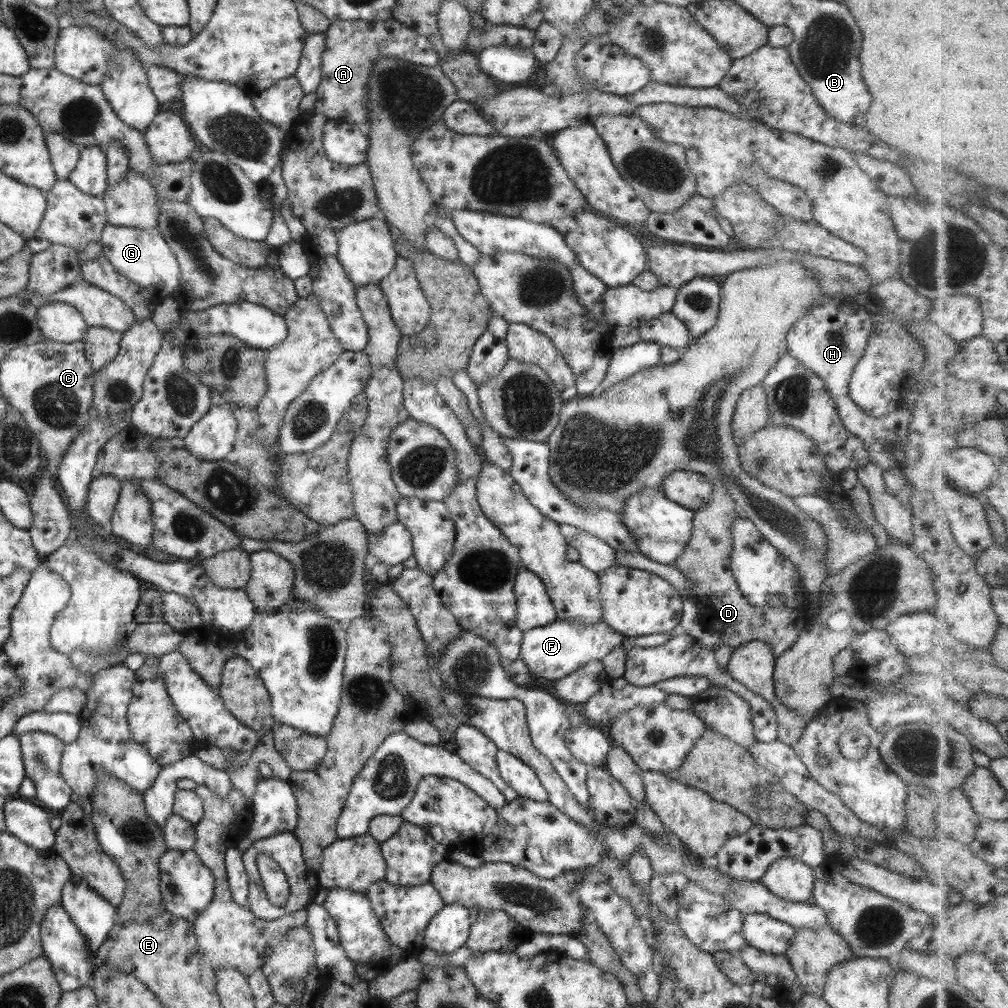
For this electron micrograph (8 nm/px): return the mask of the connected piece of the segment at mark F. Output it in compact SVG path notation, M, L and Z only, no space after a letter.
M556 620L552 624L532 628L523 633L520 656L528 670L535 676L546 680L560 680L583 668L593 660L602 660L613 648L620 646L624 636L618 634L604 621L594 624L579 623L578 621Z

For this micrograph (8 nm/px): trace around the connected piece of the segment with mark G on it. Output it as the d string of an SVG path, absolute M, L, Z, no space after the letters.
M107 223L99 241L102 242L101 254L124 278L151 290L159 300L172 296L179 288L181 279L179 262L158 228L140 230Z

